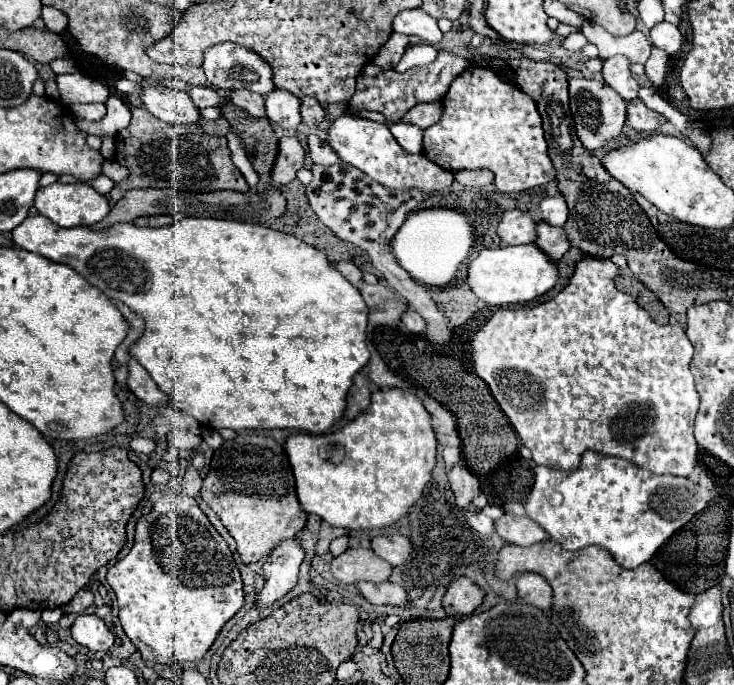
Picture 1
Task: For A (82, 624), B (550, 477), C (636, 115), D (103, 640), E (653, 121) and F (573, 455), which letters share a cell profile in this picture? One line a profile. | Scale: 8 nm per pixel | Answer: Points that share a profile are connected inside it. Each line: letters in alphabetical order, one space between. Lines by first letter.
A D
B
C E
F

